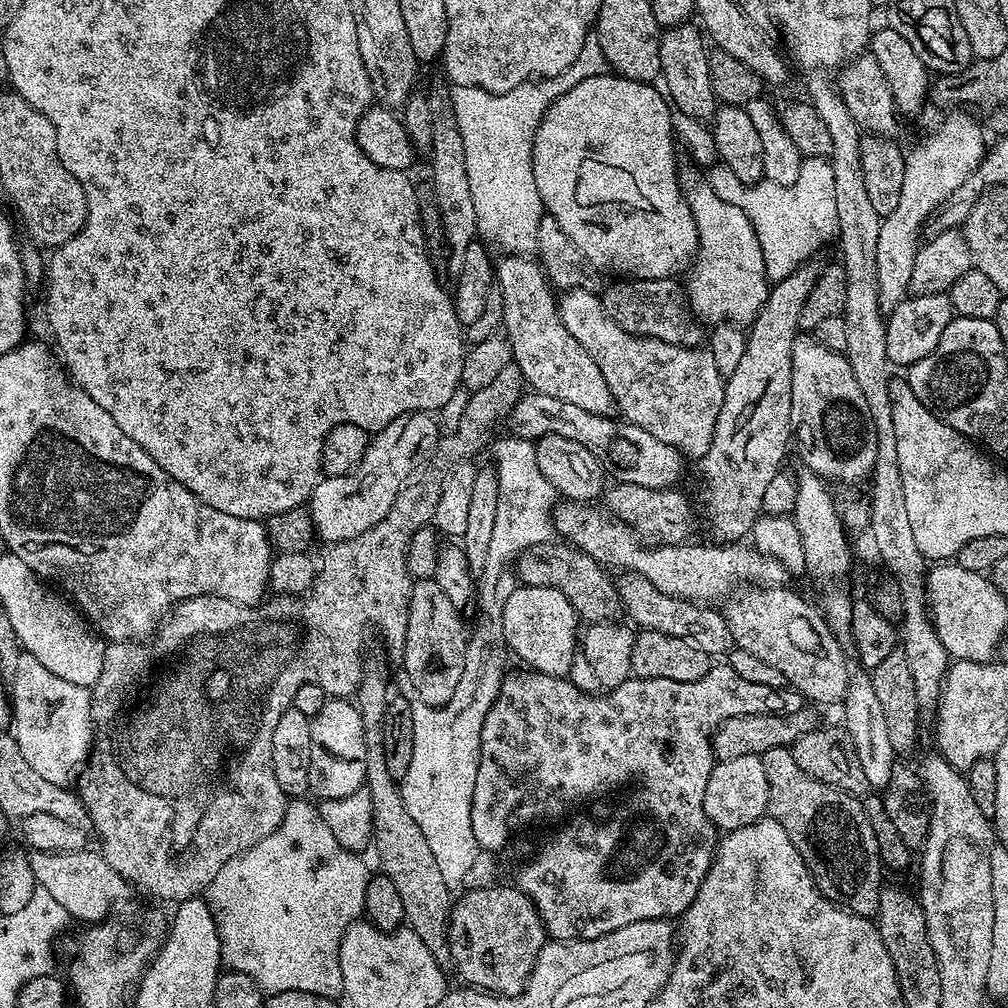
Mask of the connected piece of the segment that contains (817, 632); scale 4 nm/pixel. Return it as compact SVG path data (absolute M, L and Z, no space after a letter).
M740 586L735 589L736 592L732 597L729 595L727 599L723 601L722 611L724 618L730 628L730 634L732 635L733 645L742 650L748 651L750 654L754 654L754 658L762 658L762 662L766 662L769 666L774 666L779 672L782 673L785 685L791 686L796 691L803 694L805 701L811 702L812 700L816 704L836 704L839 705L844 699L846 690L848 689L848 677L850 675L850 667L848 668L848 660L844 657L844 646L841 641L837 640L836 636L830 630L830 626L824 620L824 613L820 611L819 607L815 603L812 604L804 596L799 596L794 589L788 588L789 586Z

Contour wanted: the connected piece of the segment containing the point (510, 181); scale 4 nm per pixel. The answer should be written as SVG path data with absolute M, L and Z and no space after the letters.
M590 38L582 46L582 50L578 50L578 58L570 62L568 69L562 74L551 77L547 82L529 82L522 86L514 86L514 90L502 94L487 92L478 86L451 85L452 113L458 122L458 130L462 134L462 146L466 152L466 174L470 180L470 194L474 198L476 230L481 237L485 236L483 239L493 249L505 248L502 250L508 254L535 253L542 205L532 169L532 139L538 130L540 119L543 118L545 110L552 105L553 100L566 94L566 90L578 86L578 82L586 78L603 76L608 71L602 46L598 46L595 38Z

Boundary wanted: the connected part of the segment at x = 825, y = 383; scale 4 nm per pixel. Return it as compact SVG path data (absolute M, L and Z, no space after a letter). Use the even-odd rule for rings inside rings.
M812 338L793 340L790 422L794 448L808 463L807 471L829 481L845 480L848 484L869 479L876 465L876 435L868 423L865 406L866 398L843 352L830 350Z

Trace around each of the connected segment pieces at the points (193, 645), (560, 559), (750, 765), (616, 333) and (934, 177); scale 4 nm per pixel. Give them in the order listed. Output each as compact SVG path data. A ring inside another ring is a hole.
M511 363L498 373L498 378L494 378L494 382L489 382L487 386L482 386L482 390L471 393L467 397L469 400L464 404L464 413L456 420L456 429L449 436L441 435L437 439L435 448L423 461L422 467L394 498L394 504L390 506L386 518L382 518L382 522L378 522L370 530L362 530L362 534L358 534L352 540L343 540L331 545L327 549L328 553L325 554L324 561L319 561L318 571L312 580L312 587L308 589L303 598L276 594L271 597L273 600L265 599L263 602L254 604L235 604L232 600L221 596L191 596L189 600L181 600L160 621L159 628L151 638L143 642L122 640L109 643L105 647L102 658L102 674L98 674L98 682L93 684L90 689L94 735L90 759L78 776L78 785L80 784L78 795L81 802L84 803L84 809L88 812L91 827L96 827L97 834L108 843L105 848L102 848L106 862L110 862L110 866L114 866L114 870L118 870L118 874L122 874L122 878L127 880L129 885L141 884L156 900L179 902L193 899L208 888L210 882L214 880L214 874L218 874L218 870L222 866L226 866L226 862L230 862L230 858L242 854L250 846L254 846L262 838L266 838L266 834L272 834L278 828L290 803L282 786L278 786L278 780L274 778L274 768L270 758L270 746L274 738L274 726L278 726L278 718L282 718L284 711L292 707L294 694L298 690L298 686L303 684L322 686L322 690L329 698L355 697L362 671L360 651L364 648L364 639L367 638L370 628L377 628L380 631L381 638L388 643L390 655L396 656L396 658L403 657L408 603L414 583L413 577L408 574L408 563L406 562L410 538L418 530L429 527L433 523L434 510L438 510L440 485L444 483L450 470L454 470L454 466L476 458L472 456L478 455L484 447L485 451L493 443L492 431L503 420L505 423L511 417L514 406L519 402L521 396L525 395L525 392L526 383L522 371L519 370L516 363Z
M549 538L546 542L525 548L514 560L514 572L521 585L546 586L550 590L559 590L570 598L577 617L585 622L615 621L621 615L620 595L616 590L613 577L608 577L605 565L600 564L581 548L567 542Z
M742 754L742 758L713 763L702 806L706 810L706 818L710 818L712 825L724 834L761 820L768 812L768 787L766 769L762 767L759 755Z
M587 288L567 289L558 300L560 318L594 358L616 398L619 415L634 426L642 426L646 434L654 434L658 442L674 446L685 457L704 456L724 397L725 377L718 374L714 358L700 346L671 344L622 330L608 317L603 299L594 293Z
M971 111L949 112L952 113L925 138L924 144L916 144L912 149L907 149L904 158L906 175L902 177L902 194L898 206L881 219L876 254L881 309L890 310L909 295L918 241L929 216L948 201L950 194L954 194L954 190L958 190L958 186L962 186L962 182L966 182L966 178L970 178L974 170L978 170L984 158L985 125Z

